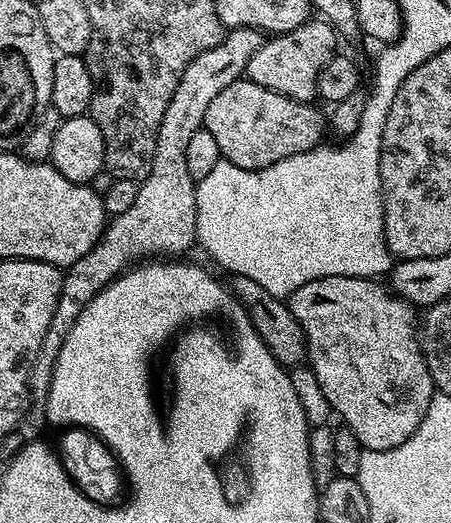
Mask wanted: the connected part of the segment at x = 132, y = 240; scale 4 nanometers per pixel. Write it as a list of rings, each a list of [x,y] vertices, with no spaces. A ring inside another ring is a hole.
[[[231,29],[224,40],[216,47],[196,55],[188,67],[184,67],[184,75],[180,83],[176,83],[176,91],[164,110],[164,119],[160,119],[160,131],[156,135],[156,155],[152,155],[152,171],[141,181],[136,199],[132,207],[122,214],[110,217],[103,229],[100,239],[88,251],[88,255],[80,255],[76,263],[72,263],[62,275],[60,299],[56,303],[56,311],[52,315],[52,323],[48,323],[48,331],[44,335],[44,343],[36,355],[33,367],[30,368],[29,400],[38,408],[45,410],[46,397],[50,393],[50,380],[54,374],[54,364],[60,355],[60,347],[68,335],[68,331],[76,323],[80,311],[92,303],[92,299],[108,283],[112,283],[127,269],[145,262],[147,259],[178,259],[190,248],[195,248],[198,240],[196,227],[196,195],[198,186],[188,175],[188,143],[196,131],[206,124],[208,103],[228,87],[228,83],[239,80],[245,74],[252,55],[262,45],[264,35],[259,29]]]

